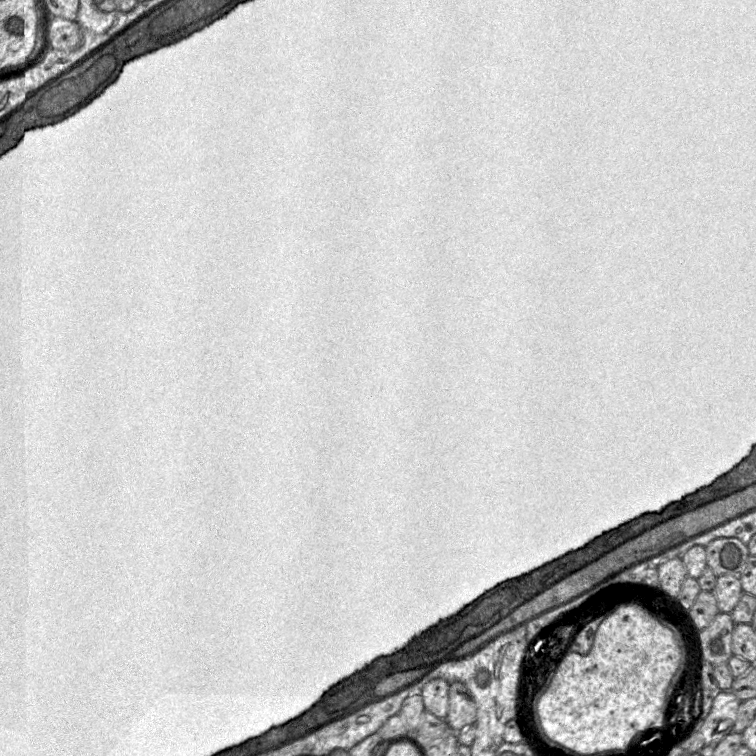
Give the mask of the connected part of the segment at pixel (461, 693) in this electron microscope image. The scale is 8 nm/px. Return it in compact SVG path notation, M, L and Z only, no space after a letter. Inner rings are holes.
M464 683L449 684L449 709L445 720L451 731L458 733L475 725L477 706L471 691Z

